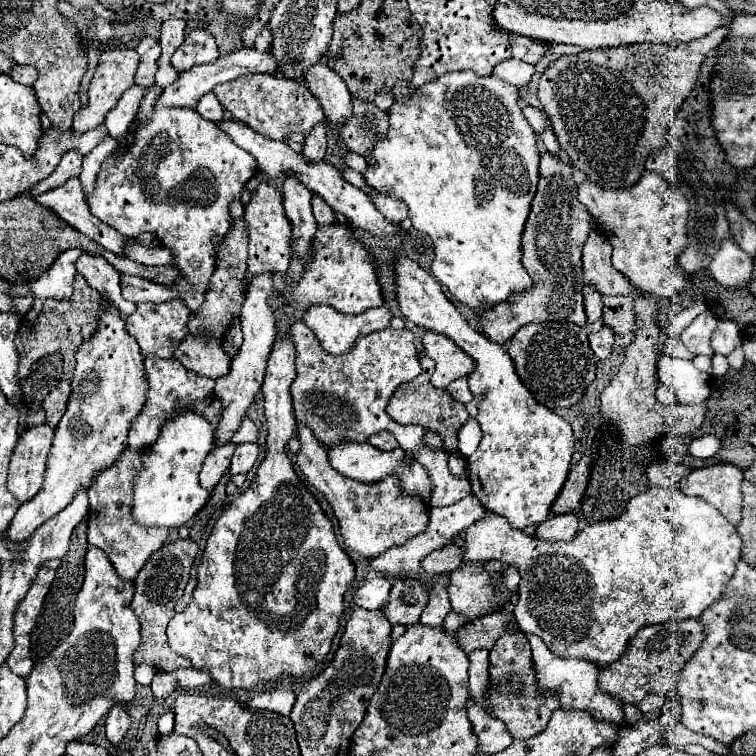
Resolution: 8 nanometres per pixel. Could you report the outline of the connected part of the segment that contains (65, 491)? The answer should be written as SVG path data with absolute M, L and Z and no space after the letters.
M104 299L94 335L76 351L72 393L66 413L54 431L44 485L32 501L22 503L20 511L12 519L8 529L8 537L12 541L28 539L34 529L70 505L76 491L90 489L100 471L116 465L118 457L128 447L128 429L146 405L146 391L148 377L144 373L140 347L126 331L126 323L118 307L110 299Z

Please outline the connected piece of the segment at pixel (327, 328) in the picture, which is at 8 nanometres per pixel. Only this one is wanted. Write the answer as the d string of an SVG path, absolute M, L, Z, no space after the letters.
M316 305L304 313L304 323L314 331L328 353L340 355L352 349L358 337L390 327L392 317L388 307L374 307L360 315L344 315L328 305Z

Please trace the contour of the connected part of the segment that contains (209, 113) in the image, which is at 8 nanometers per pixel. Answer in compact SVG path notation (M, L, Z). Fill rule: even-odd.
M206 93L204 97L200 97L198 105L196 105L196 111L204 117L204 119L212 119L212 121L222 121L224 117L224 107L220 105L220 101L214 97L214 93Z

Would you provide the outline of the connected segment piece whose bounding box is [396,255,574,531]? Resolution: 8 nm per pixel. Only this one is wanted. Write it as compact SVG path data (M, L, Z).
M404 255L396 257L398 305L404 317L428 331L450 337L476 363L468 383L478 401L476 421L482 429L482 441L472 457L468 457L468 479L472 493L484 509L502 515L516 529L540 525L552 513L552 501L560 495L570 471L574 439L570 425L538 403L514 369L514 361L504 353L502 345L490 341L472 329L458 309L446 299L440 283L420 265Z

